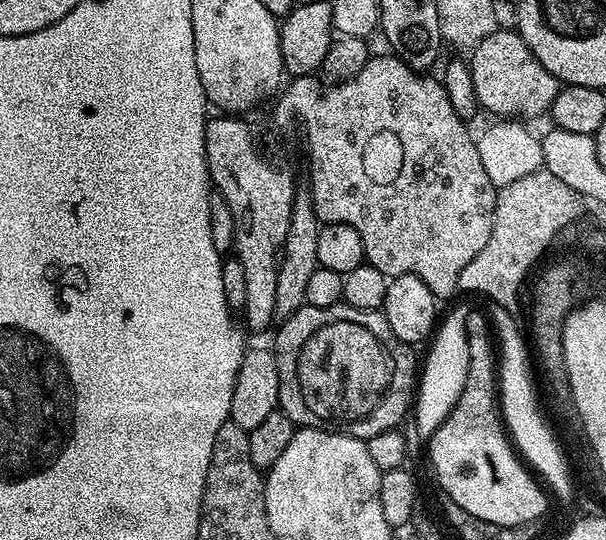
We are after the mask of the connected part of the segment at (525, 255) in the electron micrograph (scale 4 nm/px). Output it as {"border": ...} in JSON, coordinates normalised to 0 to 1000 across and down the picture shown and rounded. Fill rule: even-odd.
{"border":[[[891,313],[858,328],[820,356],[820,378],[810,417],[810,439],[757,506],[756,533],[762,541],[782,539],[802,546],[809,563],[847,572],[855,567],[861,544],[868,494],[884,478],[893,457],[904,448],[913,428],[932,407],[959,398],[960,363],[942,343],[922,335],[916,320]]]}

